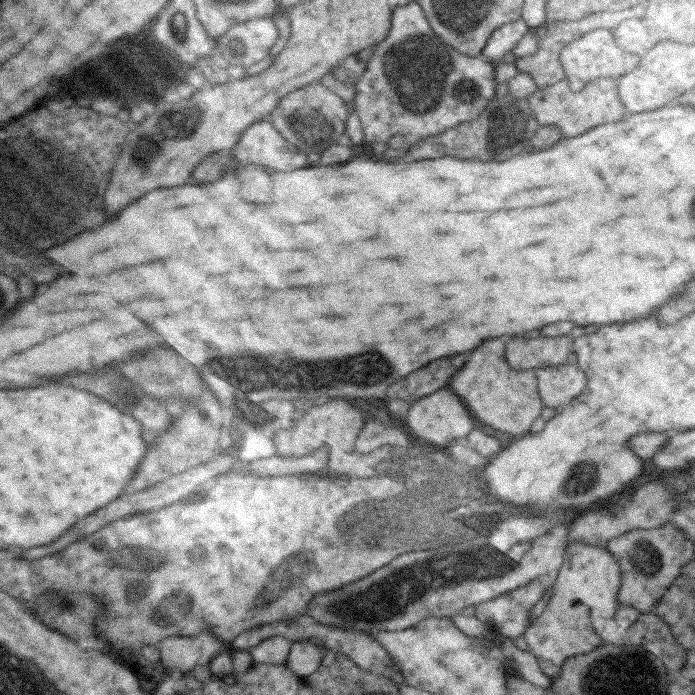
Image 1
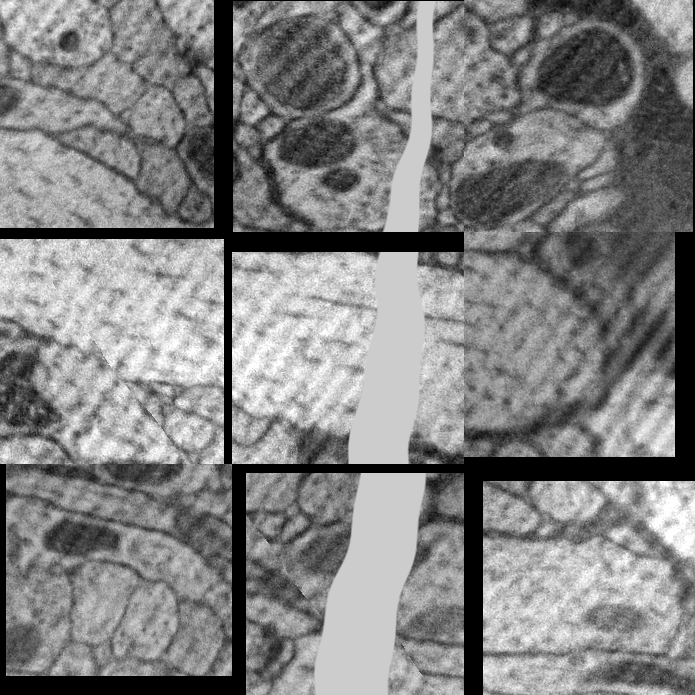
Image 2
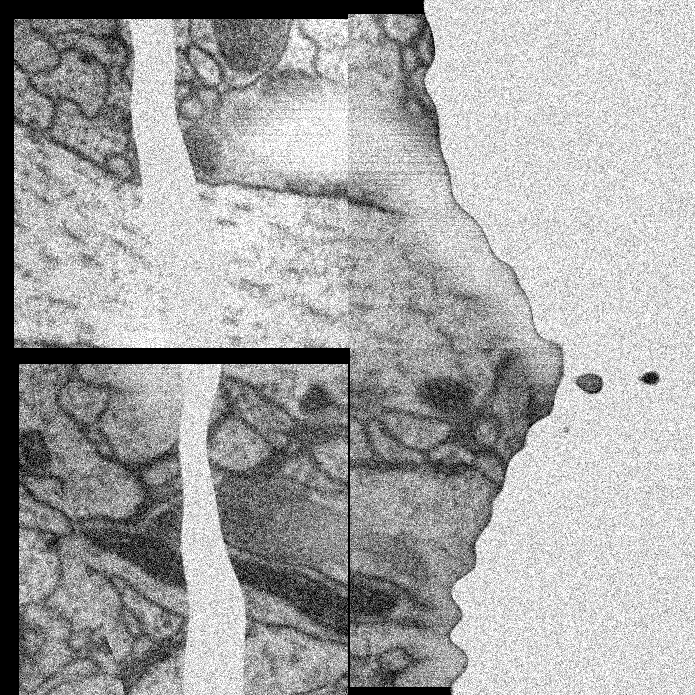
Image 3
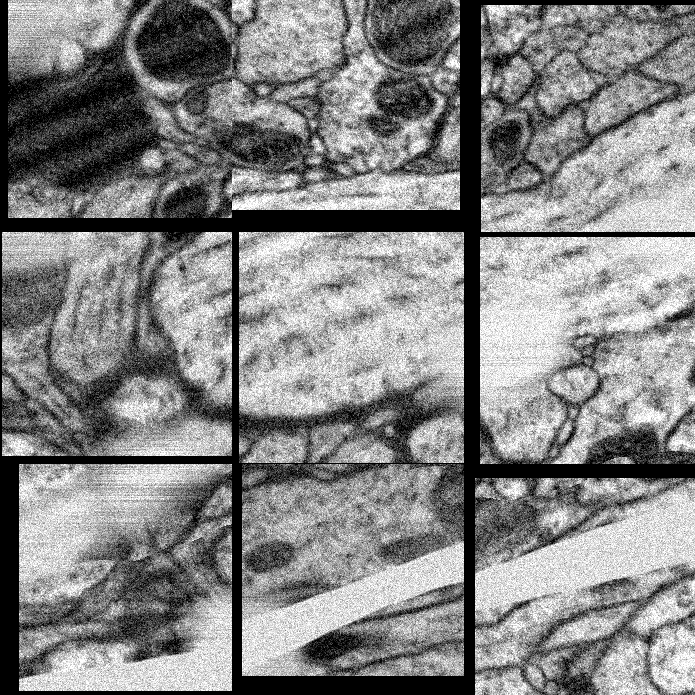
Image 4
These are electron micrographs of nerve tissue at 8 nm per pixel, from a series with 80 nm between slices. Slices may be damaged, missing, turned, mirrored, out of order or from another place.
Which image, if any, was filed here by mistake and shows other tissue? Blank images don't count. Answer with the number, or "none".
none

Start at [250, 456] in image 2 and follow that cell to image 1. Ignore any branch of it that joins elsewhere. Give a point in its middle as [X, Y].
[508, 400]

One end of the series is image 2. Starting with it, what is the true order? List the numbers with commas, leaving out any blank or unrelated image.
2, 4, 3, 1

